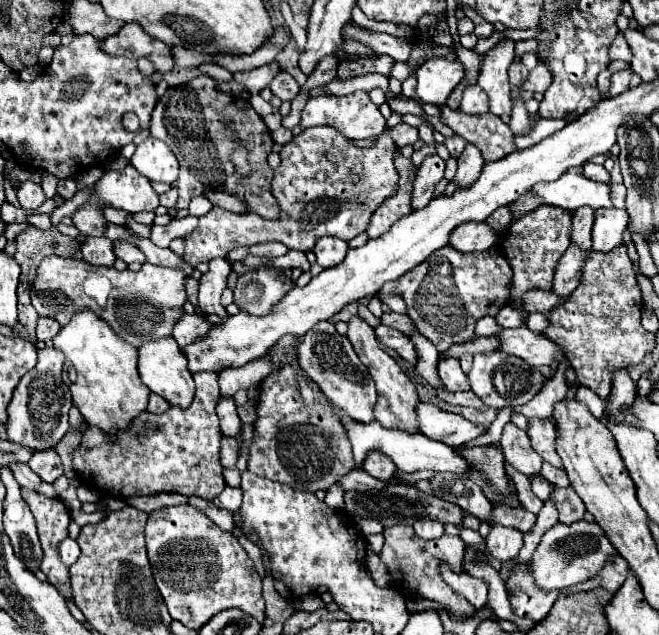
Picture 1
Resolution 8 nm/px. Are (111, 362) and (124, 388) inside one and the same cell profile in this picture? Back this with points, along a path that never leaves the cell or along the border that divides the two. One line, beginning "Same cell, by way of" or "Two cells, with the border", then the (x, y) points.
Same cell, by way of (120, 375)

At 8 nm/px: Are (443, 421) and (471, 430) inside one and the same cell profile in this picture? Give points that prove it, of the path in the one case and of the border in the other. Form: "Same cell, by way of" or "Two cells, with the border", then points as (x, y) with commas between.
Same cell, by way of (457, 424)

